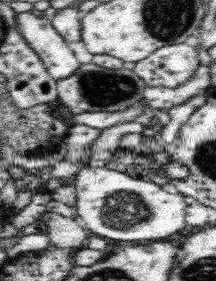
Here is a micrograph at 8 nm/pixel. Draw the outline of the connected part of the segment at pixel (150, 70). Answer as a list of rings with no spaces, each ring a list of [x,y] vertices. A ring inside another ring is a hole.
[[[188,41],[155,50],[148,58],[135,62],[133,70],[145,80],[147,87],[175,88],[184,83],[200,64],[196,46]]]

